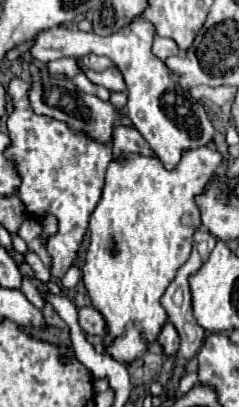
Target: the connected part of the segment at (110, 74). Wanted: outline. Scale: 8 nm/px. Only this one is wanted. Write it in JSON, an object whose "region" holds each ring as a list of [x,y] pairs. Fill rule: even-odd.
{"region":[[[81,64],[81,68],[83,68],[85,76],[87,76],[91,82],[97,82],[97,84],[105,86],[109,92],[125,92],[125,90],[127,90],[125,80],[123,80],[123,76],[121,76],[121,72],[119,72],[117,66],[111,66],[111,68],[107,68],[105,72],[93,72],[93,70],[85,68],[83,64]]]}

